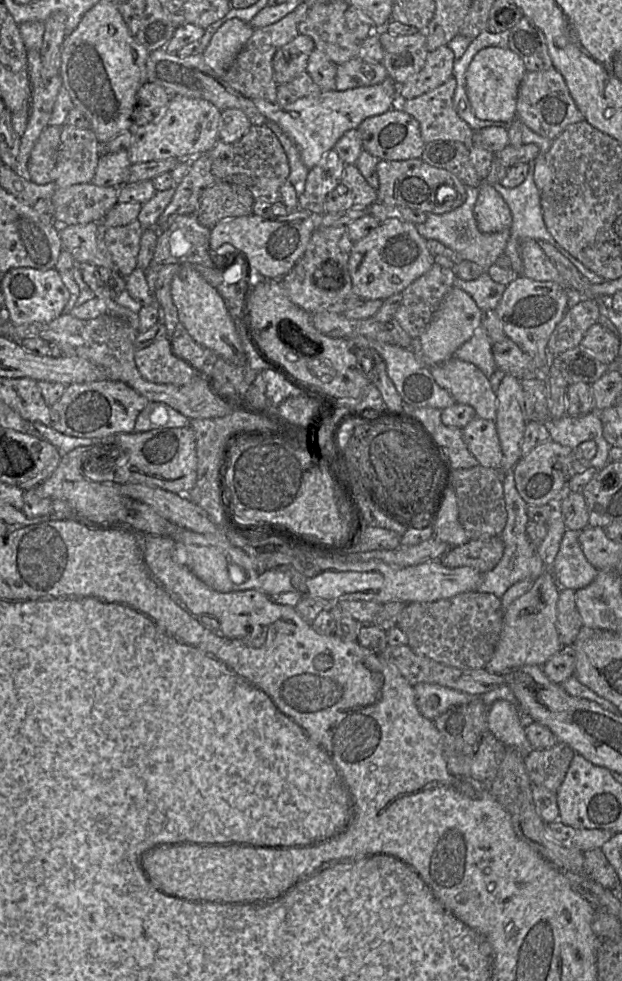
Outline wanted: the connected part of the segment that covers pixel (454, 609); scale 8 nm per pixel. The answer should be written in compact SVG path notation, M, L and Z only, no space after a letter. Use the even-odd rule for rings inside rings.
M476 591L433 602L406 603L396 626L407 636L407 645L416 653L458 669L484 669L491 659L503 627L504 608L493 594Z

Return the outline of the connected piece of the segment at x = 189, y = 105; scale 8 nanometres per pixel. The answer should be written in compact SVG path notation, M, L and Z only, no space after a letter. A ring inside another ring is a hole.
M173 95L164 113L156 120L135 127L127 150L132 164L167 158L194 158L208 153L219 141L221 111L204 99Z

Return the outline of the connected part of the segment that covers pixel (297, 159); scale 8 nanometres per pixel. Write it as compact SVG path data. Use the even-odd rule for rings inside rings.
M268 121L265 125L274 132L285 150L290 167L288 182L294 186L298 195L302 194L309 169L304 165L297 145L275 122Z

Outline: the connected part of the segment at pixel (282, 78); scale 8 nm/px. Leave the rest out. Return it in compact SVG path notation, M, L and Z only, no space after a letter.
M299 34L278 49L273 57L275 81L278 84L286 83L306 72L309 56L315 48L314 41L309 36Z

